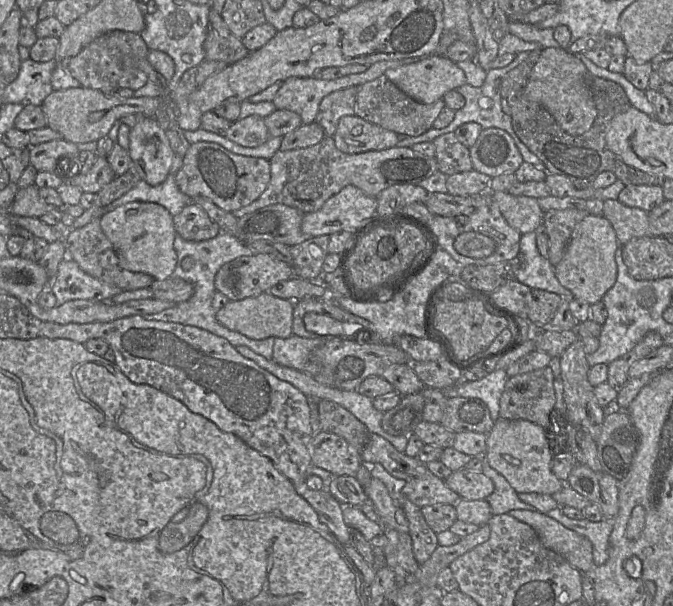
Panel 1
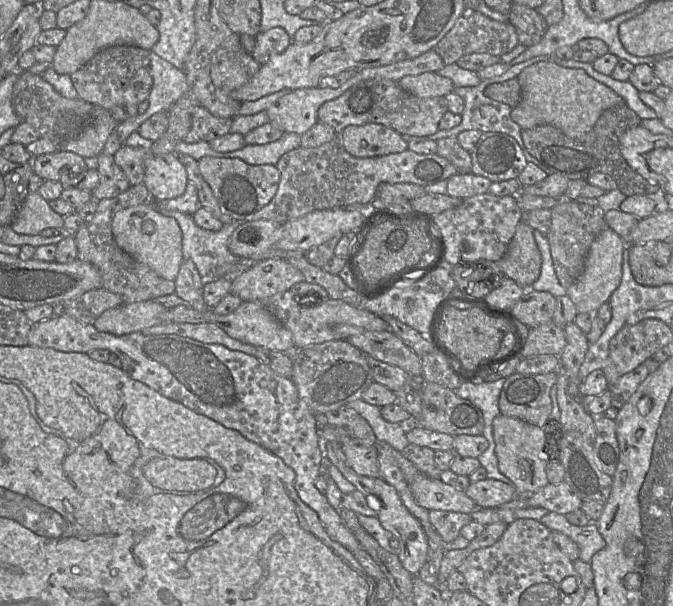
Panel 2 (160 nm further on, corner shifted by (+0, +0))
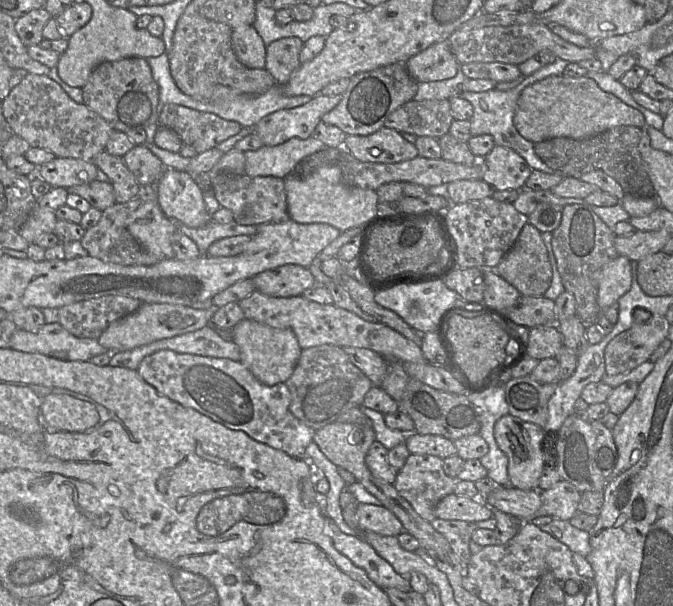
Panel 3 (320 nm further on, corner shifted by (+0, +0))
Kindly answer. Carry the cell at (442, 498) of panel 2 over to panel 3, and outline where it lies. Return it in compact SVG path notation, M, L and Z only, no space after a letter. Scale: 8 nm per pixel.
M452 493L437 504L435 516L444 520L477 522L493 517L493 513L481 499L471 499Z

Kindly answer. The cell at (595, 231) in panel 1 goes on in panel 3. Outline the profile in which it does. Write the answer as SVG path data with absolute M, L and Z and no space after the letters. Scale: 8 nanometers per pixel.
M617 255L607 263L601 272L597 302L601 312L605 311L629 291L632 284L631 260Z

